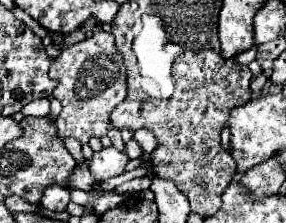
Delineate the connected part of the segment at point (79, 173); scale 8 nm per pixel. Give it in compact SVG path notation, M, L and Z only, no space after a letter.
M84 161L84 163L78 165L76 171L72 173L72 177L70 177L70 187L72 187L72 189L82 189L82 191L92 191L94 185L98 185L98 181L92 179L88 161Z

